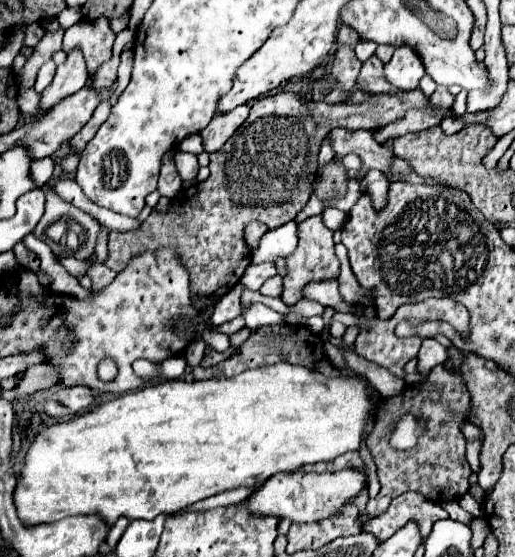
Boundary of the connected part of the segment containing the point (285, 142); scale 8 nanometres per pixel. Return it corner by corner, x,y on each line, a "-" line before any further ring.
398,91
394,95
390,93
380,93
374,95
374,99
370,99
370,103
364,103
362,107
348,107
344,103
338,105
328,105
328,103
310,103
310,107
298,103
294,93
274,93
268,97
260,97
254,101
252,111
248,115
248,119
238,127
238,131
226,141
226,145
220,151
210,153
210,177
202,183
196,183
192,187
188,187
186,191
182,189
170,205
168,213
158,213
152,211
152,215
142,223
142,227
138,231
130,231
130,233
120,233
120,231
110,231
108,235
108,259
106,259
106,267
110,267
112,271
120,273
128,261
136,255
140,255
142,251
156,251
156,249
176,249
176,255
180,257
180,263
186,267
188,275
190,275
190,297
192,297
192,307
202,313
208,309
214,309
216,303
226,295
226,291
230,291
230,287
234,287
240,277
244,275
244,271
251,264
251,249
247,246
244,239
244,229
248,223
252,221
264,221
270,229
276,229
288,221
292,221
308,203
310,195
312,195
312,183
316,179
316,157
322,145
322,139
326,137
326,133
334,127
346,127
346,129
368,129
370,127
378,127
378,123
388,125
394,121
400,121
404,117
404,113
408,109
430,109
438,115
442,115
442,119
452,117
452,119
462,119
466,123
474,123
474,121
484,121
490,111
478,111
478,113
466,113
462,117
458,117
452,107
444,109
444,107
434,107
430,105
430,99
420,91

